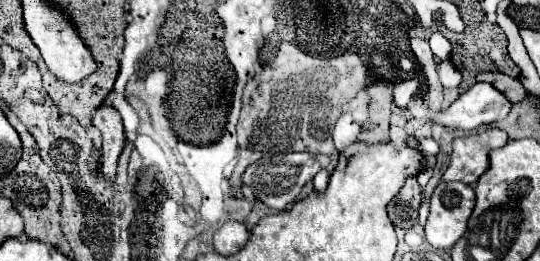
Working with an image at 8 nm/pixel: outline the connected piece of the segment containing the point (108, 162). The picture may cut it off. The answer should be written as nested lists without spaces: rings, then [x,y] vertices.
[[[110,105],[108,107],[108,117],[94,117],[94,127],[102,133],[102,149],[100,149],[100,171],[114,181],[116,175],[116,161],[118,155],[124,147],[124,127],[122,127],[122,119],[120,113]]]

